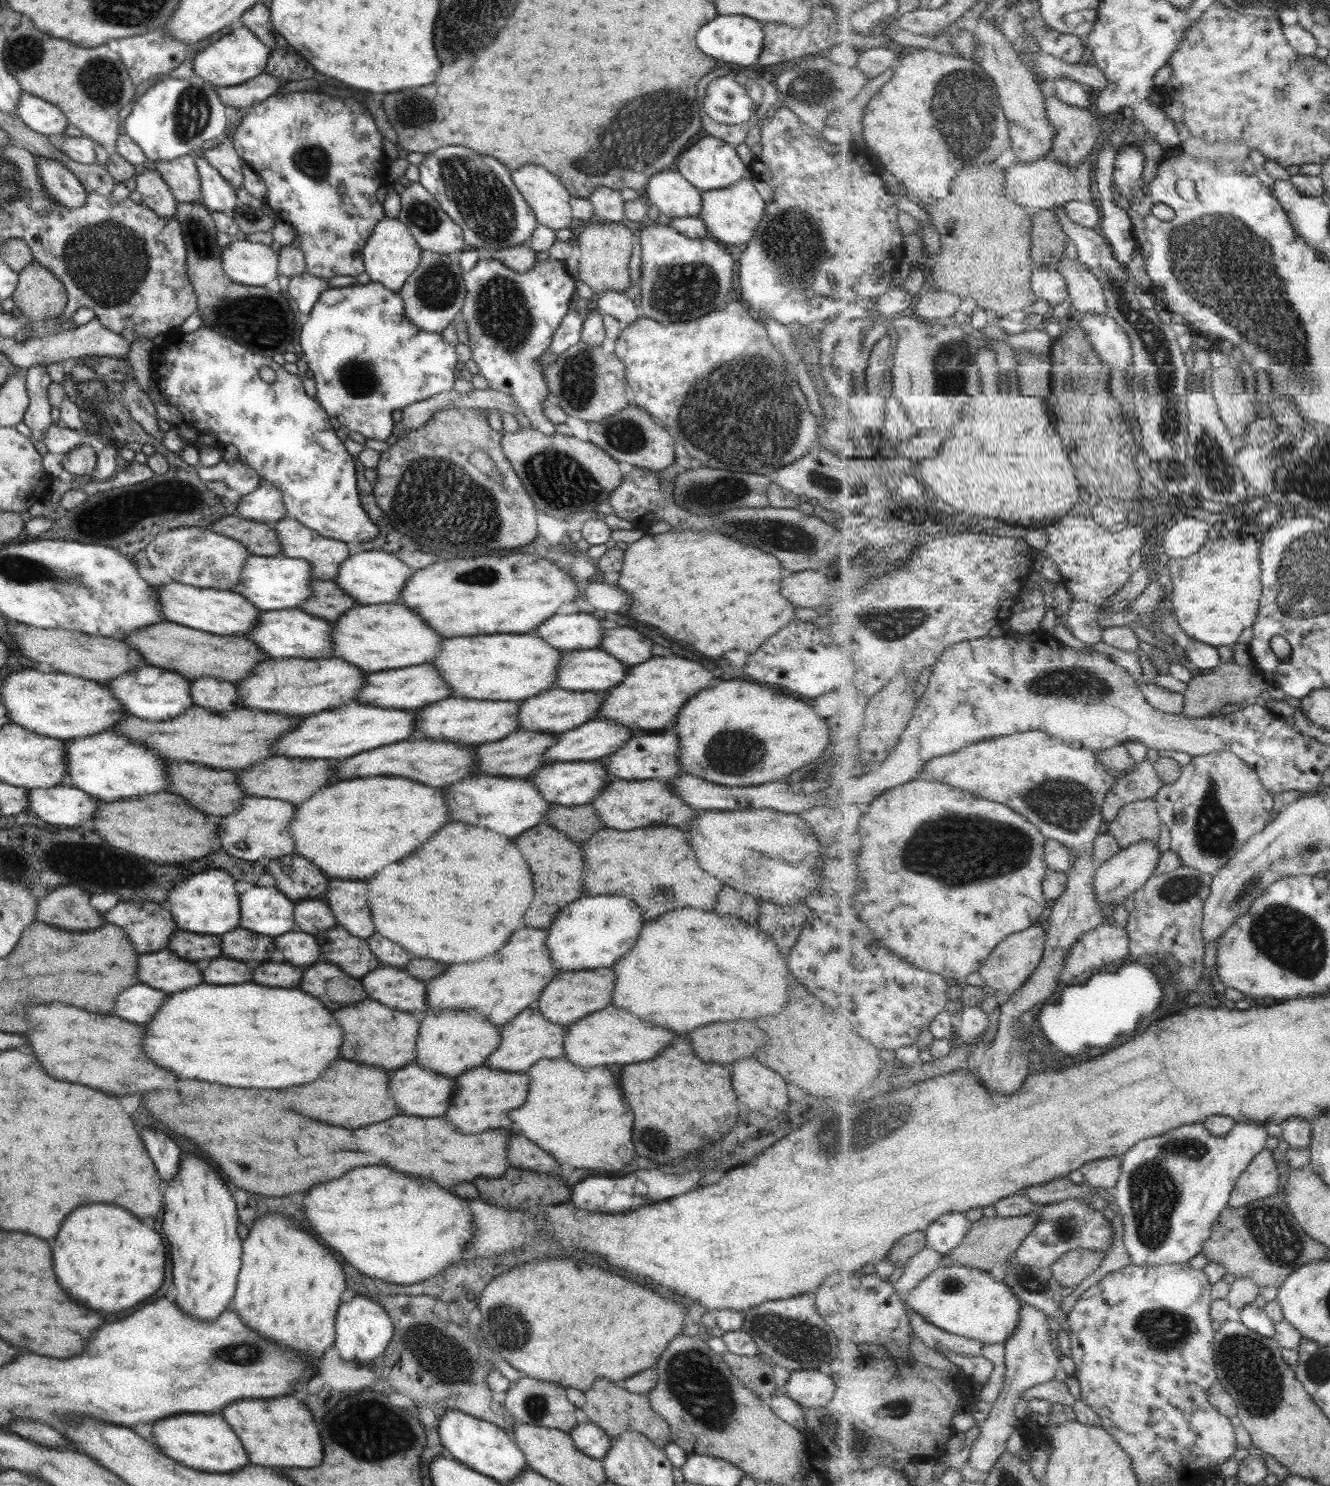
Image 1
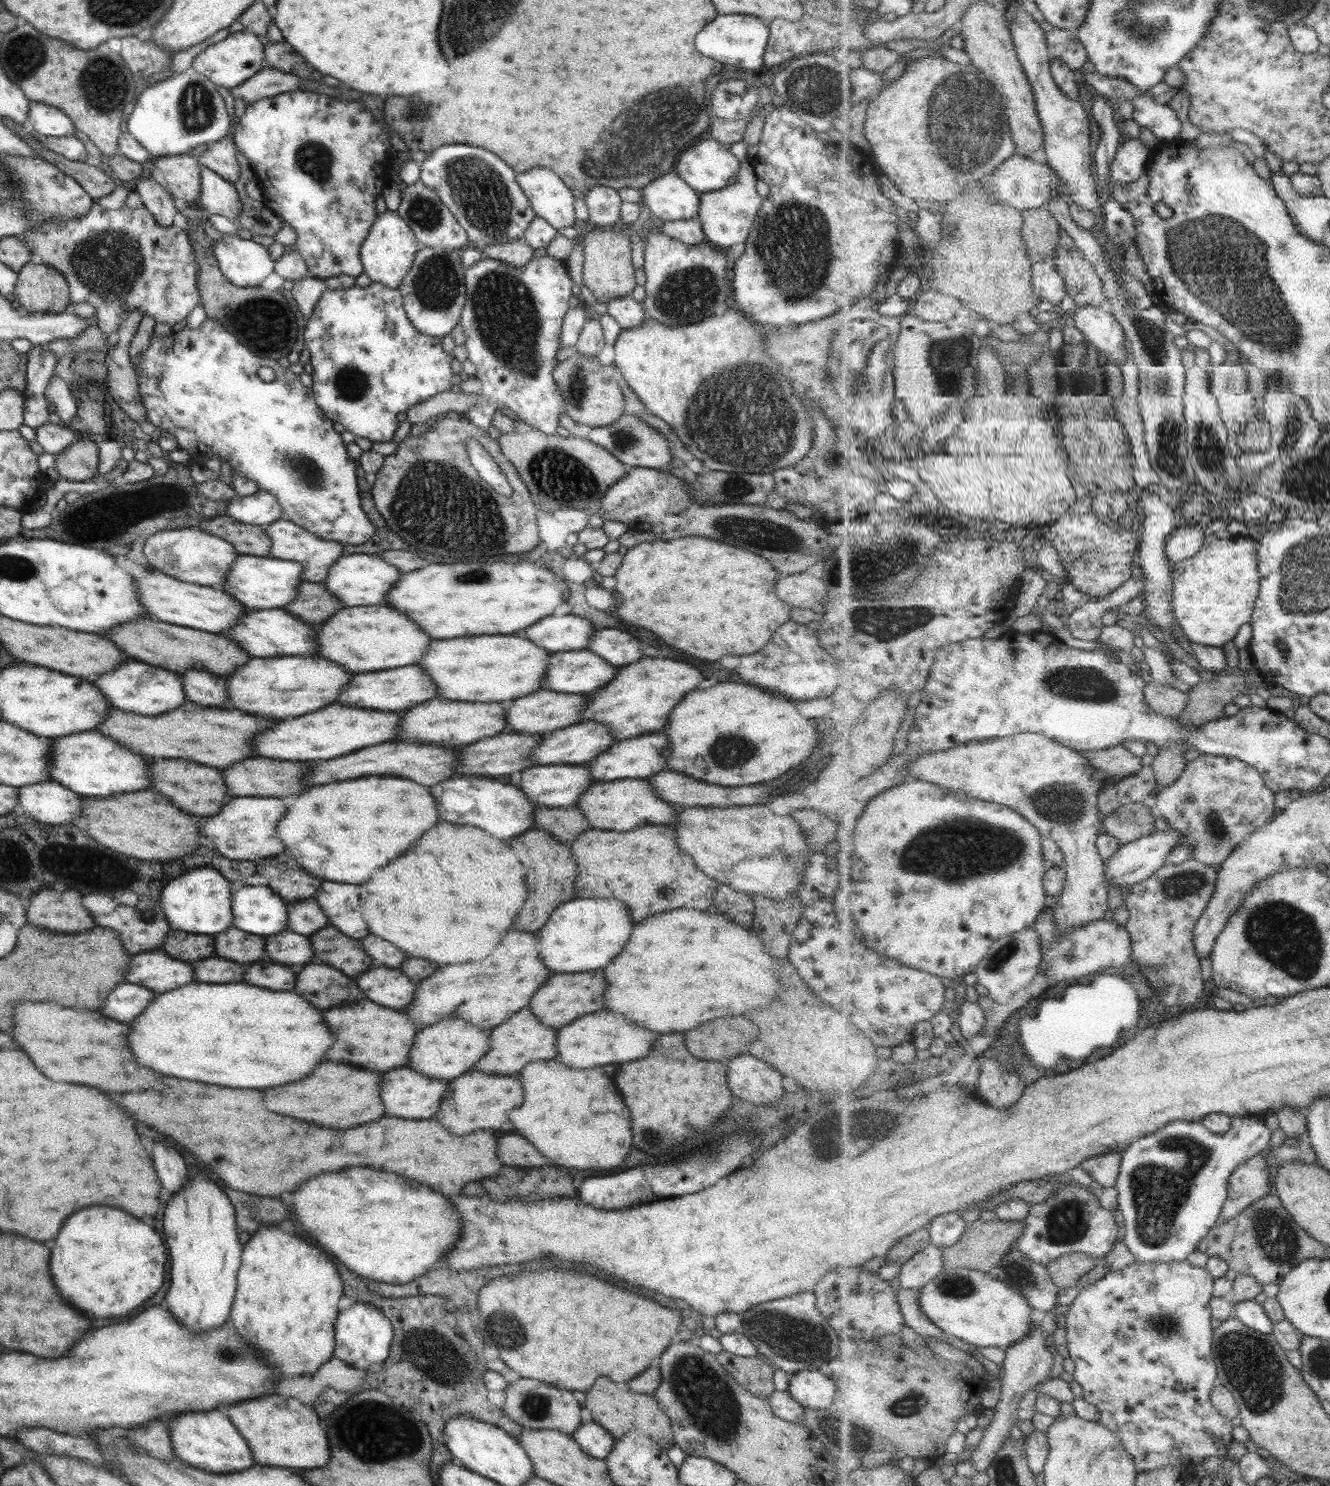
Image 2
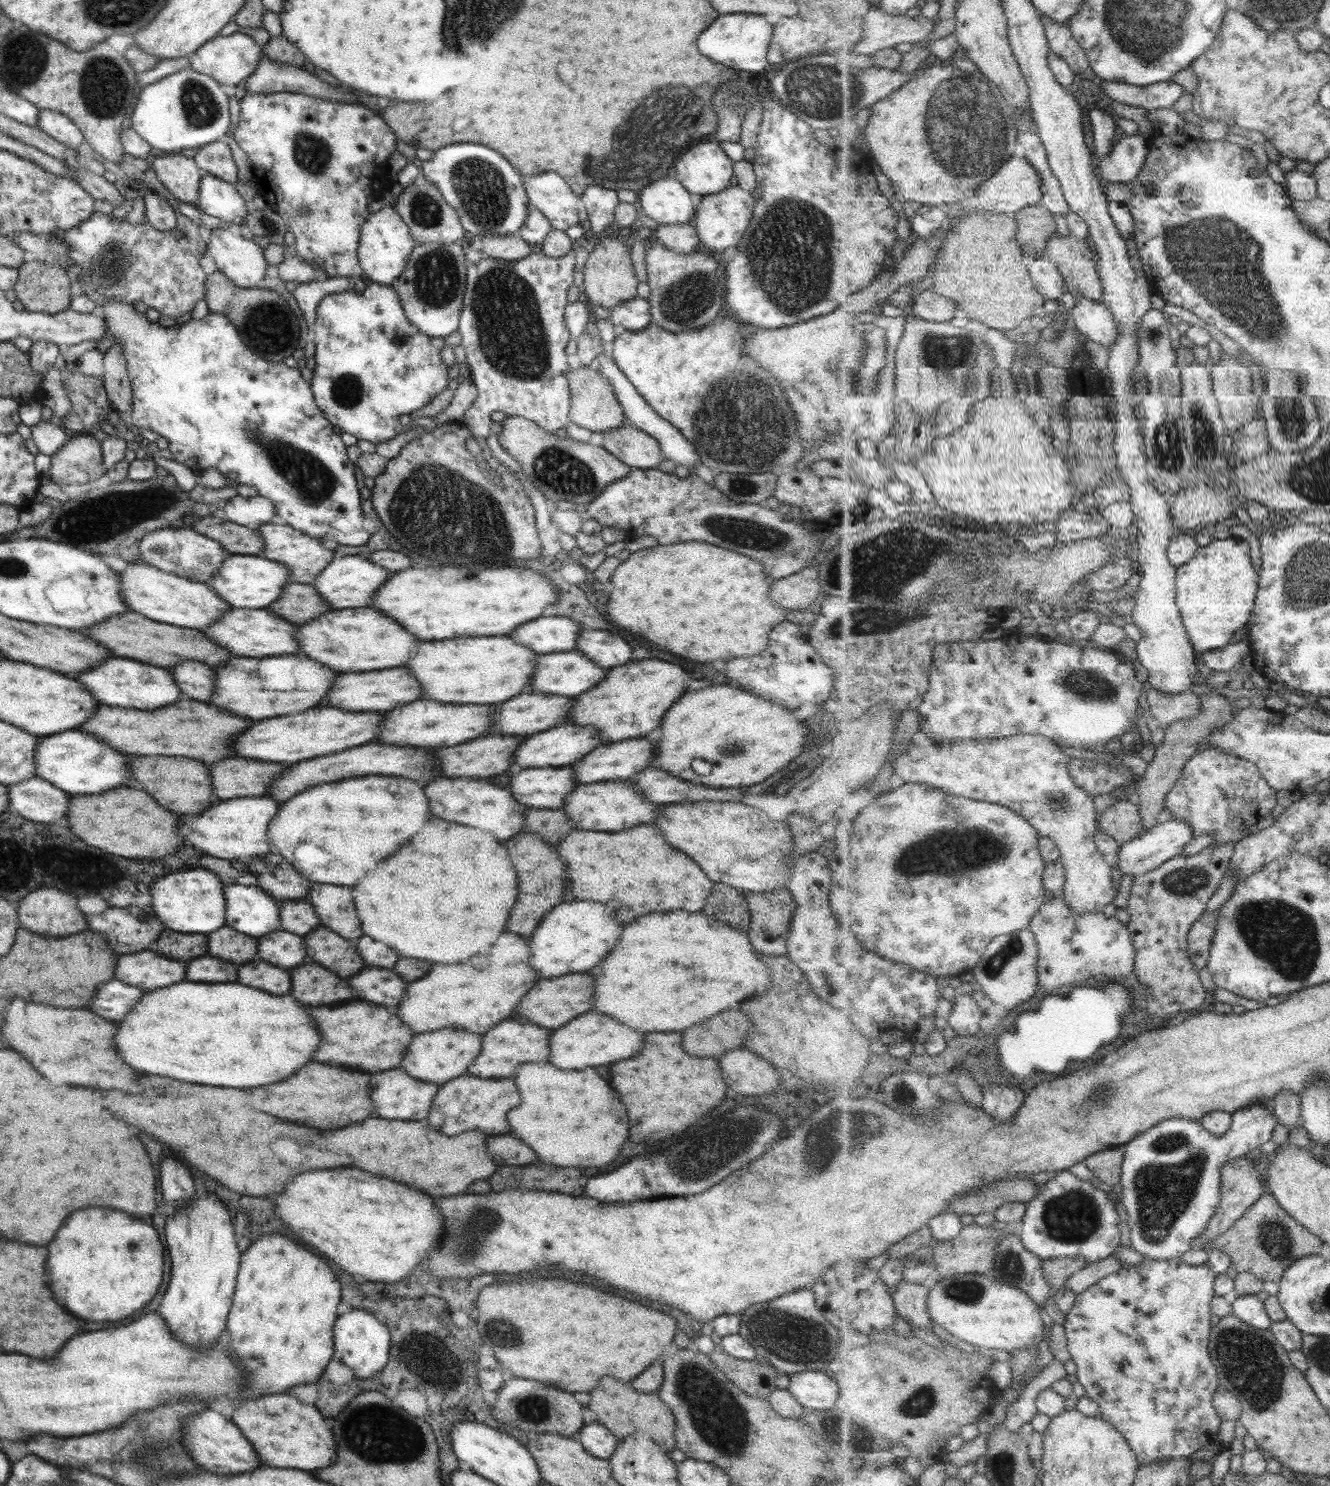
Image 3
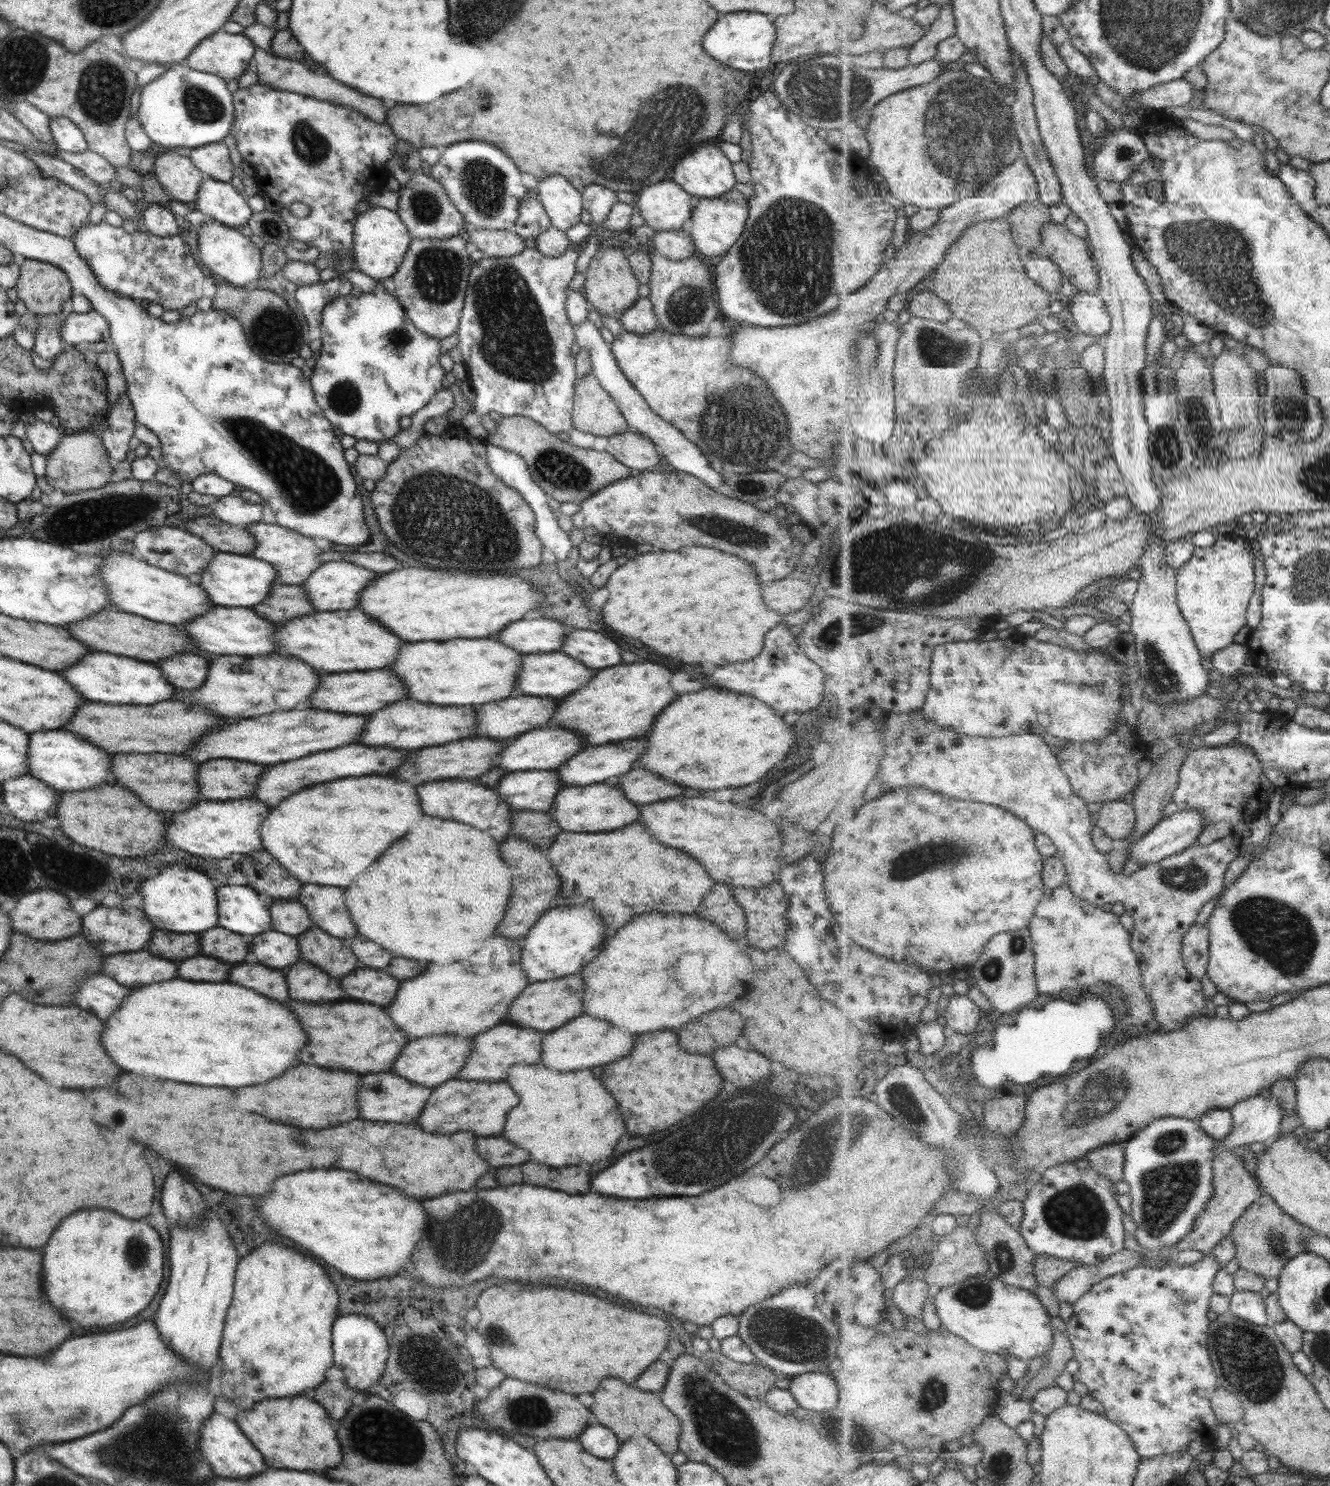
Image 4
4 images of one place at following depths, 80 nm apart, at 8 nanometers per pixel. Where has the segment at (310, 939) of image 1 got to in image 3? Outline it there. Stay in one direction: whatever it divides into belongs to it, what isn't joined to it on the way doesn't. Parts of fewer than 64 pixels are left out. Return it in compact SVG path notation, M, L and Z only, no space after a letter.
M278 929L257 938L256 952L267 964L290 970L307 961L302 937Z

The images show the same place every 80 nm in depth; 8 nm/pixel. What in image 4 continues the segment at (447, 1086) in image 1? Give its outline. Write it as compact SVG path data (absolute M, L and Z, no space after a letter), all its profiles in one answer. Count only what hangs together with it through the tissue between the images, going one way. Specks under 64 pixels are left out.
M367 1074L361 1078L361 1086L357 1092L359 1102L359 1118L377 1120L377 1122L411 1122L423 1110L425 1100L429 1098L431 1090L407 1079L399 1078L395 1074Z

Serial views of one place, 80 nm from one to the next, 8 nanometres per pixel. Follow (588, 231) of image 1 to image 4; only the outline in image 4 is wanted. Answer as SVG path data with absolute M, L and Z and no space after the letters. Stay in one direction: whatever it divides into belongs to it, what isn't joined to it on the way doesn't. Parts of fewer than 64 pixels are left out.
M607 247L599 251L597 250L594 256L589 260L589 264L587 264L584 277L584 288L586 291L583 293L583 296L589 304L592 304L594 310L597 311L597 315L599 312L599 314L605 314L605 316L618 319L620 314L624 310L627 310L627 307L631 306L635 302L635 299L639 298L639 281L633 276L627 257L623 255L621 249L617 247Z

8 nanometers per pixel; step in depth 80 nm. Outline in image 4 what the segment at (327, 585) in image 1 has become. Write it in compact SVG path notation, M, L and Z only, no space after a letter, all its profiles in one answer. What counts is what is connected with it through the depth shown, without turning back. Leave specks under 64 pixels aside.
M279 582L273 584L269 589L269 596L261 604L252 606L251 609L266 621L276 624L283 624L315 611L299 585L289 586Z

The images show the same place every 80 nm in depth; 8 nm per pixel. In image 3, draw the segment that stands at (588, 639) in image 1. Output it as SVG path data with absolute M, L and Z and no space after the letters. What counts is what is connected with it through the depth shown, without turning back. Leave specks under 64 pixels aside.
M554 615L534 618L527 624L521 624L507 636L539 656L573 651L580 631L580 624L573 619Z

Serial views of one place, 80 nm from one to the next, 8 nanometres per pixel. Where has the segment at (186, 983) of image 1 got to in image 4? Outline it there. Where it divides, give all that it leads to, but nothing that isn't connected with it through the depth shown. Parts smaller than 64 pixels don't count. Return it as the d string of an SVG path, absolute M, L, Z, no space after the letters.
M147 950L107 955L102 962L100 974L107 974L121 986L130 989L178 978L176 963L157 958Z

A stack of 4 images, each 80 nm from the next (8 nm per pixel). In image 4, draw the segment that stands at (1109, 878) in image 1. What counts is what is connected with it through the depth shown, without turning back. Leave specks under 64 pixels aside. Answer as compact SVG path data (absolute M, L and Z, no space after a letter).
M1197 809L1176 811L1170 817L1164 817L1157 826L1154 826L1146 835L1143 835L1143 838L1132 844L1130 858L1138 863L1139 868L1146 864L1161 862L1164 858L1179 854L1195 845L1198 836L1206 826L1206 820L1204 820L1201 811L1197 811Z

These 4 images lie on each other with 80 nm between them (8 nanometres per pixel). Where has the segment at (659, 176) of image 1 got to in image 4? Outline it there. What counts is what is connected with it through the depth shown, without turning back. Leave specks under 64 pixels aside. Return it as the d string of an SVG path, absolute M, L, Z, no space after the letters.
M663 180L653 186L645 187L639 191L634 198L634 204L639 208L640 215L643 217L646 226L654 231L681 229L681 224L689 220L693 204L691 204L691 195L683 192L675 182Z

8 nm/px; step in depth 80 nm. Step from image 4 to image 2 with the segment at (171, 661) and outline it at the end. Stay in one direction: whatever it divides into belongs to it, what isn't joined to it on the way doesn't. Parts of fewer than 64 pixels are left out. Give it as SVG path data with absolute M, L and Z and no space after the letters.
M188 670L180 675L185 696L189 702L201 706L223 706L227 702L225 680L206 670Z

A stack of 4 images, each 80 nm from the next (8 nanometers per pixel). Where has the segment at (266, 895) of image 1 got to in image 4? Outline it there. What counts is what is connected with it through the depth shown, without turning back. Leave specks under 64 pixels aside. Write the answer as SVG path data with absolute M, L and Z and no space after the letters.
M223 885L216 888L217 926L241 936L255 936L272 928L269 900L249 885Z

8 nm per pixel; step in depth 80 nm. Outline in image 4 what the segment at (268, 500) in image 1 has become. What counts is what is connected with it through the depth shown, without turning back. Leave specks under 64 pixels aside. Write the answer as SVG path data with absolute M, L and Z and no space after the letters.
M225 495L208 508L211 514L227 526L238 528L251 527L255 523L261 523L263 516L263 502L248 503L240 496Z

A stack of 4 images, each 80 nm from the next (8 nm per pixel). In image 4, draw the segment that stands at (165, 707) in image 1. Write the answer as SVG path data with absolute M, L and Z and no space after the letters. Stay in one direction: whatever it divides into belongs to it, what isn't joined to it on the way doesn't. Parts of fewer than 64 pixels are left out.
M103 651L88 652L78 664L63 672L63 678L73 688L79 688L79 696L83 696L85 700L91 700L91 702L95 700L95 702L103 702L103 704L149 706L155 702L171 700L175 694L175 688L171 684L167 684L166 676L156 665Z

